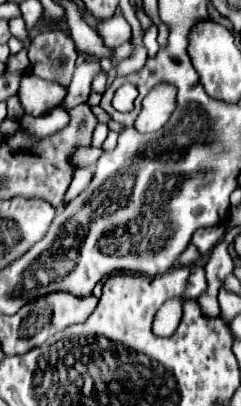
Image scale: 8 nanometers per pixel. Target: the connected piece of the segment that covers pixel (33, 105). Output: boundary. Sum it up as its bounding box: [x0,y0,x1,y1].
[17,74,65,116]

